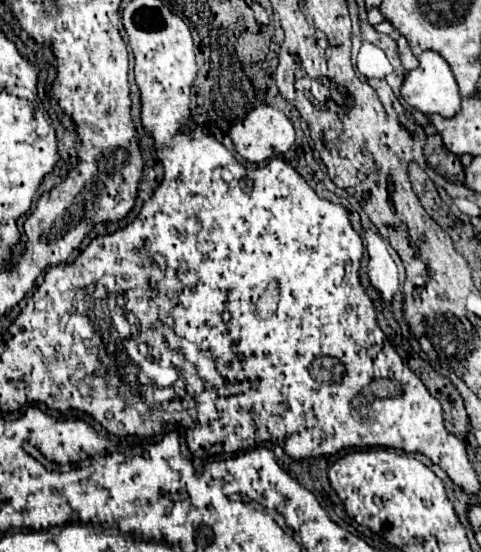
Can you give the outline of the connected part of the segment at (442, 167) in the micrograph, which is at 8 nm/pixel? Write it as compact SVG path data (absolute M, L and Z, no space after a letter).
M438 134L428 136L426 146L424 146L424 158L426 158L428 166L434 172L438 172L442 178L446 178L448 182L454 182L454 184L464 182L464 168L462 168L458 156L444 148Z

